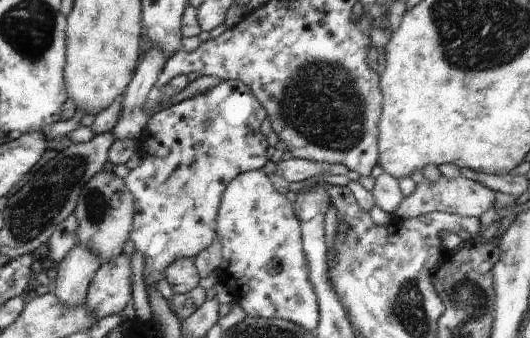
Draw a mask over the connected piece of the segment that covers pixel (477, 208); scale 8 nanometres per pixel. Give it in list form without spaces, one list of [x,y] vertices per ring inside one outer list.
[[[442,176],[433,183],[427,179],[419,182],[415,191],[409,197],[405,197],[402,204],[393,214],[393,219],[411,219],[434,212],[457,214],[457,216],[481,218],[485,212],[494,206],[496,192],[477,181],[459,177],[455,179]]]

